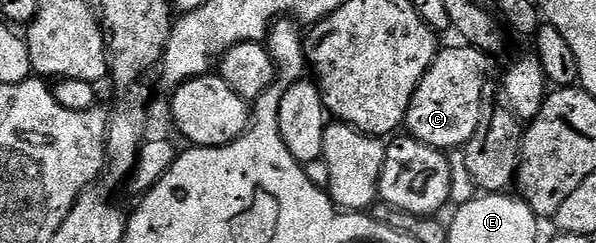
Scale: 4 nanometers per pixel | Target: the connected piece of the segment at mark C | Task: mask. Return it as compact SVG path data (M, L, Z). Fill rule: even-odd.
M456 45L438 49L431 68L419 80L419 88L415 88L404 124L412 138L442 152L464 148L475 136L481 119L483 84L487 81L485 69L490 62L481 50Z

